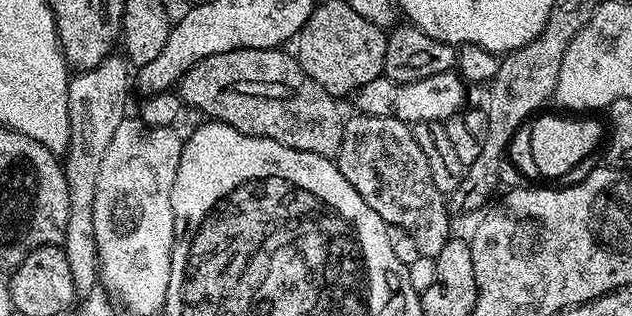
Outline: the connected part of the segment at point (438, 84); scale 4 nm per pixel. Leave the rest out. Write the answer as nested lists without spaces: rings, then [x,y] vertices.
[[[447,72],[428,76],[415,82],[394,82],[381,77],[361,86],[353,95],[357,113],[368,116],[391,117],[409,124],[416,122],[441,122],[463,109],[467,87],[457,73]]]

